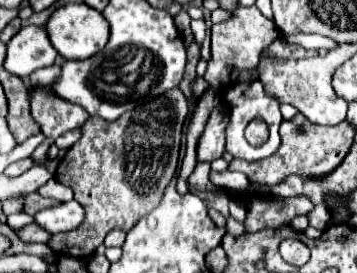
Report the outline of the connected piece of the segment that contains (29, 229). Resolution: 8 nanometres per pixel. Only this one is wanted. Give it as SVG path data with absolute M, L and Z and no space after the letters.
M36 222L24 226L18 230L18 236L24 238L24 242L48 242L52 234L48 234L44 228L40 228Z

